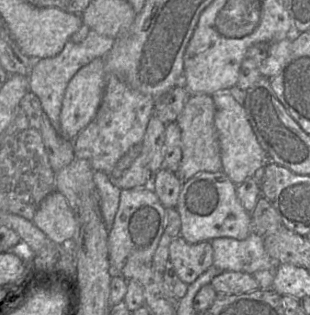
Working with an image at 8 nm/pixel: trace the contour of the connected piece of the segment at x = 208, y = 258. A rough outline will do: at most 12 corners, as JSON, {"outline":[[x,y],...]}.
{"outline":[[177,236],[169,262],[190,284],[213,266],[209,241],[191,244]]}

